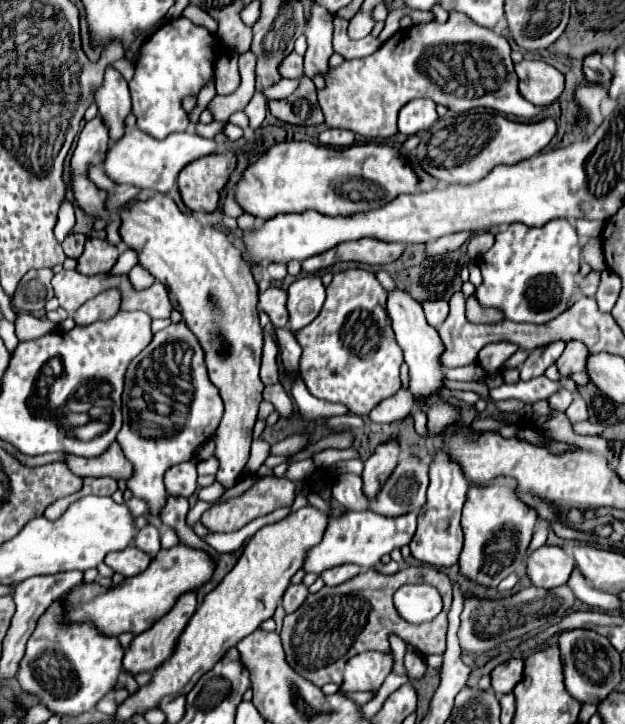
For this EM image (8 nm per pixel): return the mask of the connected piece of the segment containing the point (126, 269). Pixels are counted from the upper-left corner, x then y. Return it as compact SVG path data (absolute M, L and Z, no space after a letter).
M124 249L120 253L120 259L116 261L116 265L112 267L112 271L108 271L108 275L128 275L136 263L138 263L136 253L132 249Z

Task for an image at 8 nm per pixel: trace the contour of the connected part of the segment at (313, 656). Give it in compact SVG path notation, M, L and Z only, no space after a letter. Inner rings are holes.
M428 565L418 567L404 567L396 575L382 575L376 569L368 569L364 573L358 573L354 579L348 579L348 583L336 585L336 587L322 587L318 593L308 595L304 605L284 617L282 627L282 645L286 651L288 665L314 683L316 687L322 687L326 683L342 683L342 669L344 663L362 653L362 651L390 651L388 635L396 633L404 641L412 643L420 653L424 655L444 655L446 649L446 631L448 631L448 611L453 600L453 590L450 579L444 571ZM432 581L432 585L438 589L442 601L443 610L436 619L428 625L410 625L406 623L398 611L394 609L392 595L398 587L406 583L426 583Z

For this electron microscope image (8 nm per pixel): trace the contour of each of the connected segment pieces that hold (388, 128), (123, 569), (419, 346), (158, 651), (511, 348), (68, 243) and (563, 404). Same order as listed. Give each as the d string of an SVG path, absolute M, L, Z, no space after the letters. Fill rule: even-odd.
M450 11L446 23L422 23L412 25L408 31L396 31L382 47L362 59L344 61L340 67L330 69L326 75L326 87L318 91L318 103L324 113L324 123L328 127L352 129L354 133L374 139L374 137L392 137L398 127L398 111L412 99L432 99L436 105L444 105L450 111L462 113L472 107L490 107L504 115L516 117L534 117L544 111L544 107L536 107L520 97L514 63L510 59L510 45L508 41L494 33L492 29L476 25L468 15Z
M134 545L126 547L124 551L118 551L118 553L108 553L104 563L108 567L112 567L112 571L124 575L124 577L134 577L142 571L146 571L146 567L150 565L150 555L142 553L140 549L136 549Z
M392 289L388 293L388 303L386 303L388 315L392 319L392 329L396 333L396 341L404 351L404 361L410 367L410 389L416 395L428 395L430 391L438 389L442 383L442 369L438 363L438 355L442 353L442 341L436 333L434 327L428 325L424 319L422 305L406 291L406 289Z
M190 593L182 595L182 597L178 599L178 603L174 605L174 609L172 609L168 615L164 615L162 619L156 621L156 625L152 625L148 631L144 631L144 633L140 633L140 635L136 635L136 637L132 639L130 647L128 647L126 653L124 653L122 669L124 669L126 673L130 673L132 677L136 677L138 673L144 673L144 671L152 673L154 667L160 667L160 665L172 655L172 651L176 649L178 637L180 637L182 631L186 629L186 625L188 625L188 621L190 621L190 617L194 615L194 611L196 611L196 593L192 593L192 595L190 595Z
M488 343L488 347L484 347L476 359L476 363L486 371L486 375L494 375L500 373L500 367L508 361L510 355L516 353L516 345L514 343Z
M70 233L64 241L62 241L62 249L66 253L66 257L72 257L72 259L78 259L82 255L82 249L84 249L84 243L86 243L86 237L82 233Z
M561 389L558 393L554 393L551 397L548 398L548 402L553 409L558 409L559 411L566 411L566 409L573 402L572 393L562 393L566 391Z

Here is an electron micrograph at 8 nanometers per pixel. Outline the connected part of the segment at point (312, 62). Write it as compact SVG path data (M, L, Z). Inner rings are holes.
M312 3L310 15L306 21L306 39L308 51L304 55L304 73L306 77L324 75L328 71L328 59L334 53L332 49L332 21L334 15L324 11L324 7Z

